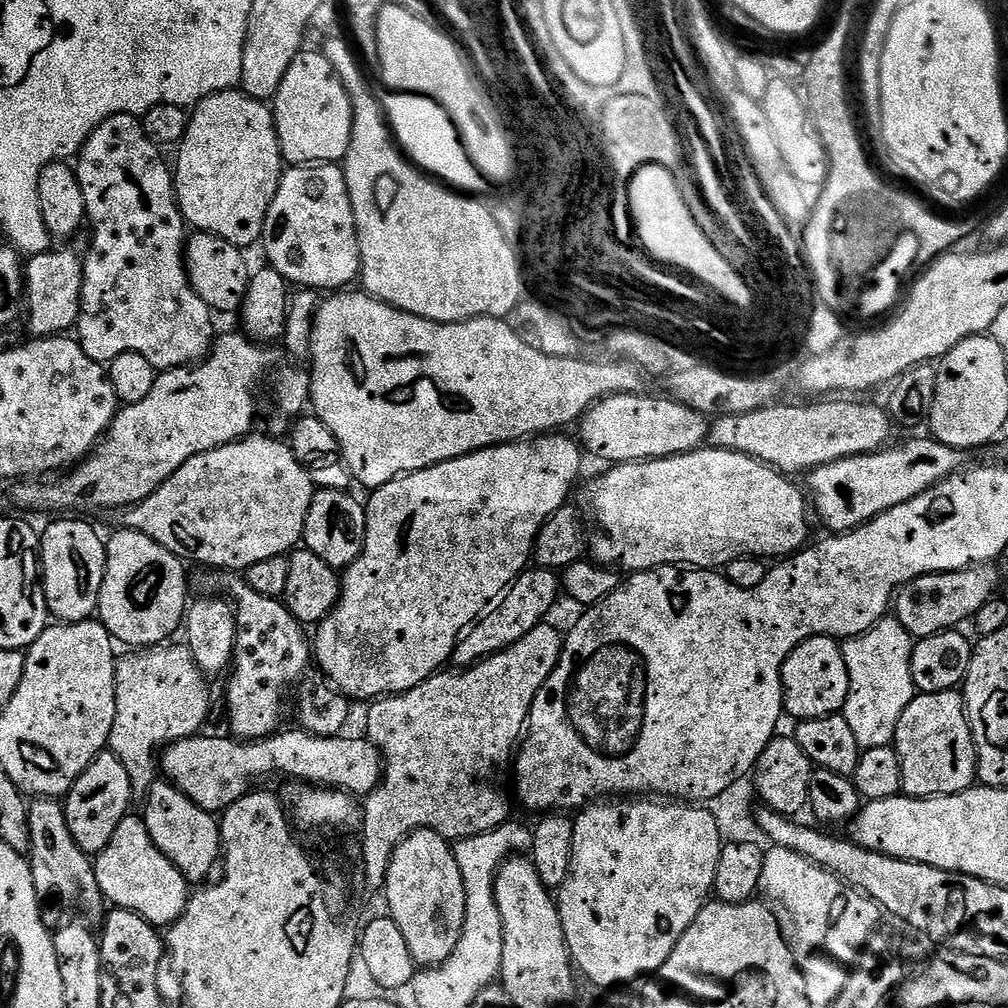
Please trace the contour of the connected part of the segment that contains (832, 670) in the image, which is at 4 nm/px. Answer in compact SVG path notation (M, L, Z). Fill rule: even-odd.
M812 636L806 642L802 642L786 658L780 677L784 687L784 710L789 717L793 716L793 721L813 720L843 713L844 703L850 690L850 678L844 661L844 649L833 637Z

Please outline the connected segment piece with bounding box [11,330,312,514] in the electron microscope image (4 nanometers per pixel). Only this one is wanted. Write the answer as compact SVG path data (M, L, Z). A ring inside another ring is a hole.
M236 330L225 336L217 335L203 360L186 368L161 371L154 382L154 390L150 390L142 402L123 405L104 433L104 439L86 459L59 478L25 478L13 483L12 500L28 512L88 514L84 512L104 512L107 508L123 510L154 494L154 490L158 490L158 486L162 486L162 482L171 478L190 458L253 435L255 424L260 427L257 429L273 438L283 437L305 415L312 399L312 377L296 364L299 363L283 347L256 343Z

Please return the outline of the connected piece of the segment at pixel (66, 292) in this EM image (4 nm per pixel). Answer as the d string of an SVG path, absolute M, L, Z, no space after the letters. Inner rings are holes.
M78 236L71 239L62 250L53 248L27 261L24 268L26 316L28 312L28 328L33 337L55 336L75 329L76 319L80 317L86 255L86 242L81 238Z

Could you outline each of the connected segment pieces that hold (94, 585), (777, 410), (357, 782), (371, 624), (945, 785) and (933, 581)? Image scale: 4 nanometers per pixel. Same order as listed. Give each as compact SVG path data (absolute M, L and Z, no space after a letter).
M60 518L57 524L43 529L38 553L42 569L42 587L49 613L57 621L76 624L97 615L104 581L106 544L84 518Z
M828 398L825 404L780 404L781 402L773 402L766 408L759 408L750 414L730 414L729 416L718 416L711 421L707 443L713 448L721 448L722 450L734 450L746 454L755 460L761 460L763 464L768 464L774 469L779 470L784 474L796 474L792 472L804 472L803 474L811 473L813 468L821 468L823 464L830 462L838 462L847 456L861 456L867 452L879 452L881 448L889 443L888 435L894 431L894 425L888 419L888 413L883 407L880 408L876 404L855 404L855 399L852 398Z
M277 730L261 740L241 742L224 736L197 734L185 740L173 740L163 749L158 764L162 776L190 802L213 814L223 814L238 798L245 796L255 780L263 776L289 776L292 782L303 782L334 788L356 798L366 798L381 783L384 757L367 738L356 736L315 736L313 732Z
M541 434L535 438L516 440L512 444L483 448L466 454L462 458L435 464L433 468L410 472L407 476L399 476L397 480L386 482L369 495L372 497L366 500L368 517L366 518L364 553L351 566L343 569L340 601L332 607L328 617L314 628L315 663L317 665L320 663L321 670L329 676L327 679L343 695L347 696L349 701L368 700L367 702L372 702L385 696L397 696L400 692L414 690L414 686L436 675L451 661L452 651L456 649L456 644L465 631L476 623L478 617L489 605L499 601L500 597L529 567L532 551L536 549L536 539L542 526L559 508L569 503L568 495L571 494L572 487L575 486L576 479L580 476L581 445L573 437L572 441L570 437L564 435L568 434Z
M959 691L917 694L898 718L894 747L900 759L900 786L905 796L958 794L977 783L976 747Z
M973 565L970 568L964 568L962 571L954 572L935 572L929 576L923 576L917 580L911 580L904 585L894 597L894 615L902 626L914 638L929 636L935 632L947 632L960 626L960 622L966 618L975 617L977 610L995 593L993 592L998 584L998 574L993 565Z

